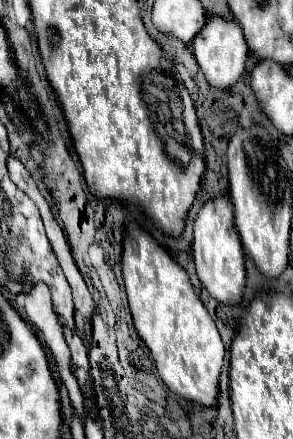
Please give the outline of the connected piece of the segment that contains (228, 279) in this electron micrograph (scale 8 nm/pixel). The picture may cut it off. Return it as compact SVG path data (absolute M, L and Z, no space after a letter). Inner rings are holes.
M216 195L200 207L194 219L192 255L198 279L212 297L216 297L222 303L238 303L242 299L242 289L246 283L244 251L242 243L238 243L238 233L234 231L234 207L230 207L228 195Z

